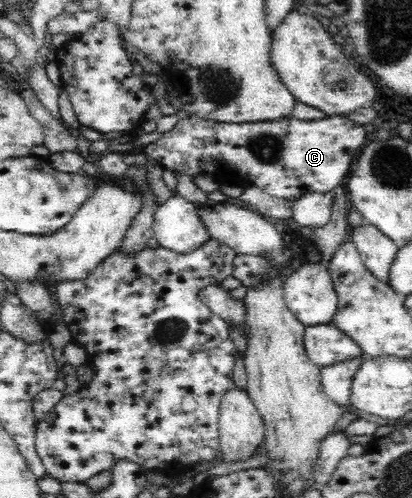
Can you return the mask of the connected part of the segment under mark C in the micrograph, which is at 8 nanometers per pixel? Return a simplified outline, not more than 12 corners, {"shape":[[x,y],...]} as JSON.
{"shape":[[346,116],[217,123],[145,145],[163,168],[285,200],[333,191],[367,140]]}

